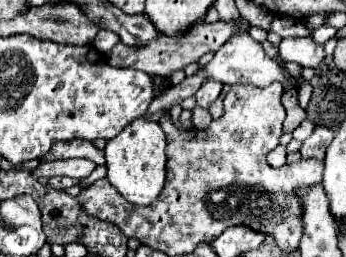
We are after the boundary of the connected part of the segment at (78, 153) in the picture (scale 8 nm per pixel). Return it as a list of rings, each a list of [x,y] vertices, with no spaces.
[[[70,140],[67,142],[55,142],[51,146],[51,150],[45,154],[45,162],[51,160],[66,160],[69,158],[85,158],[89,159],[97,166],[105,164],[105,156],[99,148],[95,148],[93,143],[88,140]]]

